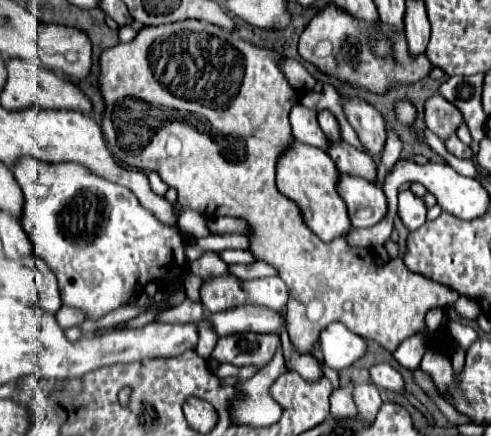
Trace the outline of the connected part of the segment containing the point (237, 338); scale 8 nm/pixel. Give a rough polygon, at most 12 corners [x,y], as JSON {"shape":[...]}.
{"shape":[[224,335],[210,359],[264,367],[270,335]]}

